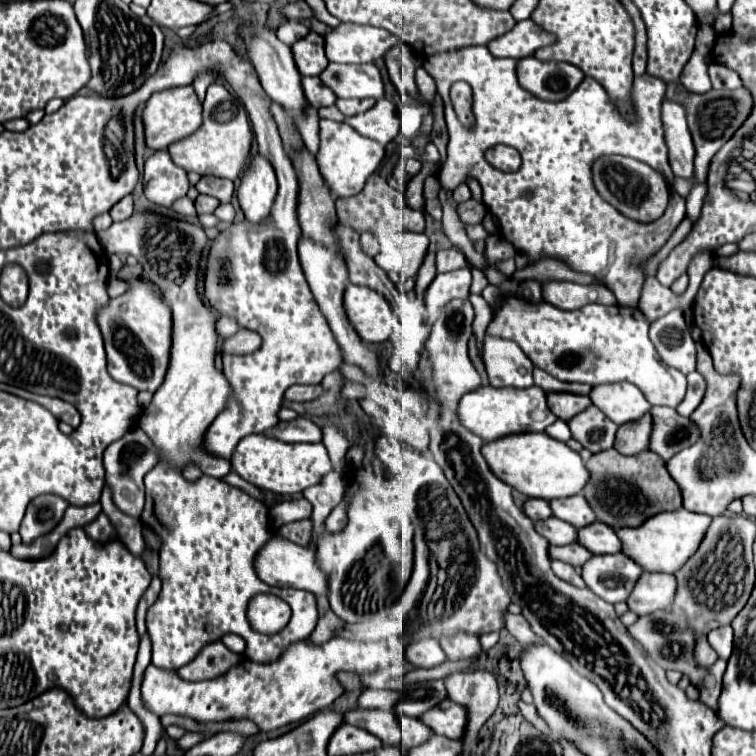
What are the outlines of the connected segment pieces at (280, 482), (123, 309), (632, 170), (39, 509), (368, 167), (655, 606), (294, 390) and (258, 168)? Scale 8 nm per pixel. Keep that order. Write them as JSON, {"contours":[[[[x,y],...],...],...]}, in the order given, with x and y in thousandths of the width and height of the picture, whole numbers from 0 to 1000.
{"contours":[[[[348,574],[324,577],[311,598],[308,598],[308,624],[313,624],[321,635],[340,640],[343,646],[361,648],[366,653],[393,653],[403,646],[419,640],[430,627],[440,622],[438,608],[427,586],[380,587],[372,582],[353,579]]],[[[176,368],[173,381],[155,394],[147,394],[139,407],[128,413],[128,429],[136,442],[142,466],[144,495],[163,508],[181,516],[205,519],[221,495],[224,463],[226,463],[226,410],[202,386],[202,378],[192,368]]],[[[798,206],[798,209],[787,212],[784,241],[787,241],[790,254],[798,259],[798,265],[806,267],[808,272],[813,272],[824,286],[829,286],[835,291],[864,294],[882,275],[885,246],[880,241],[880,235],[872,228],[866,228],[861,220],[856,220],[840,209]]],[[[54,653],[54,656],[44,659],[36,669],[33,685],[25,698],[28,714],[33,720],[38,720],[52,709],[65,706],[81,690],[89,669],[91,667],[86,664],[86,659],[73,656],[73,653],[65,653],[65,656]]],[[[440,159],[422,161],[422,198],[417,209],[430,243],[440,251],[443,259],[459,262],[480,251],[483,238],[499,225],[499,220],[507,212],[507,204],[509,198],[501,188],[480,183],[464,167],[456,167],[454,161],[440,161]]],[[[851,757],[837,778],[837,786],[829,791],[832,807],[843,815],[861,812],[864,807],[874,807],[888,802],[890,786],[896,780],[896,770],[890,759],[877,757]]],[[[385,511],[377,516],[377,529],[382,532],[403,532],[403,529],[414,529],[427,519],[427,513],[419,511]]],[[[345,204],[332,206],[313,249],[313,262],[319,278],[324,280],[324,288],[329,294],[351,291],[358,280],[364,259],[366,235],[358,214],[353,209],[345,209]]]]}

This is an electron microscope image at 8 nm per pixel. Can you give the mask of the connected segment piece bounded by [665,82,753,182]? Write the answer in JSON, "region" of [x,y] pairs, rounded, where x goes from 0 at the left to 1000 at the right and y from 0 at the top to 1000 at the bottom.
{"region":[[[898,108],[882,111],[880,130],[906,140],[911,175],[914,175],[914,183],[917,183],[917,190],[919,190],[919,235],[922,235],[922,241],[930,241],[935,235],[938,214],[946,206],[946,201],[972,177],[972,172],[993,151],[996,130],[993,130],[991,119],[985,119],[985,116],[978,116],[978,119],[938,119],[933,124],[911,124],[911,119],[906,119],[906,114],[901,114]]]}

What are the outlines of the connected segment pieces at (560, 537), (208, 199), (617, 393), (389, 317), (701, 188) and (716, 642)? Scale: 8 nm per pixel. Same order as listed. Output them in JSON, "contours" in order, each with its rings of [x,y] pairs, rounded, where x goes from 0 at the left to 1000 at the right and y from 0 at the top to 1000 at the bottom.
{"contours":[[[[734,683],[721,685],[721,688],[710,688],[708,701],[731,722],[747,722],[755,717],[763,717],[763,698],[758,698],[755,693],[739,688]]],[[[261,259],[261,265],[258,265],[258,275],[261,275],[261,283],[271,283],[271,280],[282,280],[284,275],[290,272],[290,267],[287,267],[287,262],[282,262],[282,259]]],[[[835,505],[787,511],[779,526],[806,556],[819,563],[827,558],[837,558],[861,542],[861,534],[853,532],[851,519]]],[[[462,376],[456,384],[456,415],[467,426],[480,452],[509,452],[520,437],[520,410],[515,399],[491,381]]],[[[922,243],[914,257],[909,259],[909,286],[919,294],[927,283],[927,272],[930,272],[930,262],[933,262],[933,254],[935,254],[935,246],[933,243]]],[[[954,828],[948,833],[940,833],[935,839],[940,857],[951,865],[951,870],[962,873],[970,862],[970,831],[967,828]]]]}

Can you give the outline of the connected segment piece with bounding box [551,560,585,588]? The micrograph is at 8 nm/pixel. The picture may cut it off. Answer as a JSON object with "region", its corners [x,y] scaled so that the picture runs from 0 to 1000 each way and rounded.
{"region":[[[731,741],[729,743],[729,751],[734,757],[734,762],[739,762],[742,767],[758,772],[758,775],[766,775],[766,778],[774,778],[774,770],[771,765],[761,757],[761,751],[755,746],[747,746],[747,743],[739,743],[739,741]]]}

